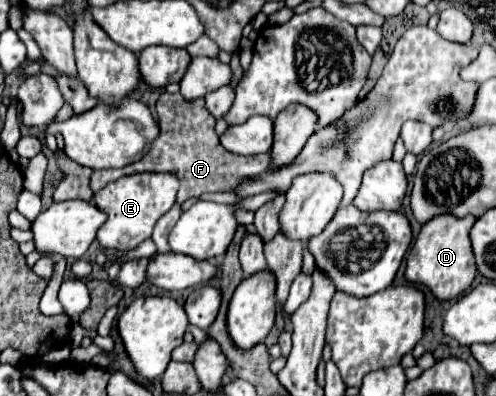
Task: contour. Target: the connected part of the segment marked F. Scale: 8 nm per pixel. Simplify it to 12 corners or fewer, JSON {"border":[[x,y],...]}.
{"border":[[164,92],[142,160],[94,170],[92,190],[136,172],[180,178],[178,204],[230,192],[270,154],[222,148],[204,98]]}

